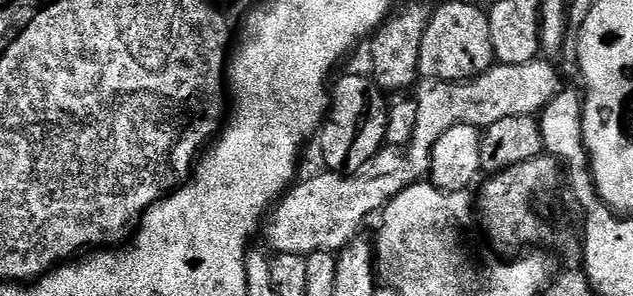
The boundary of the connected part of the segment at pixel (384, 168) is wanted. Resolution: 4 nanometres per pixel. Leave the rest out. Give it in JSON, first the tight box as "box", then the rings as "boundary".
{"box":[264,57,560,255],"boundary":[[[539,57],[524,65],[498,63],[475,79],[464,83],[445,83],[439,79],[422,79],[416,87],[419,113],[415,131],[404,149],[387,146],[378,156],[355,175],[321,173],[311,179],[295,182],[275,202],[264,223],[265,246],[283,255],[311,255],[317,251],[335,253],[349,245],[359,234],[362,222],[370,214],[381,212],[390,200],[413,183],[425,180],[430,165],[430,154],[436,141],[457,123],[485,129],[496,125],[504,117],[537,116],[560,90],[560,71],[549,58]]]}

